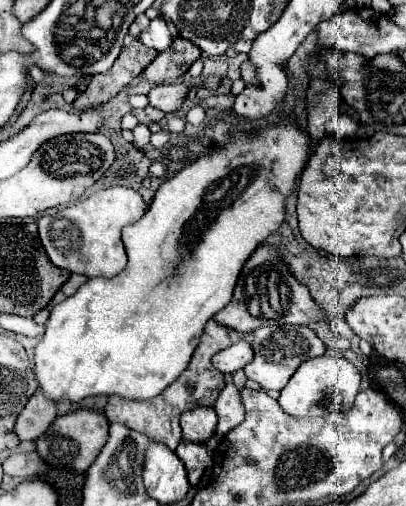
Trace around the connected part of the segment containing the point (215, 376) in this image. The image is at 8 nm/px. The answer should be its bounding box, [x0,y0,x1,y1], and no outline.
[104,320,244,450]

